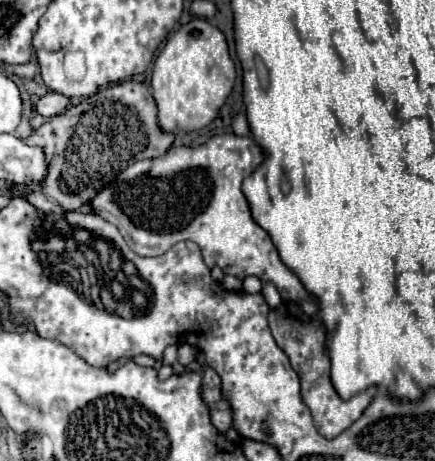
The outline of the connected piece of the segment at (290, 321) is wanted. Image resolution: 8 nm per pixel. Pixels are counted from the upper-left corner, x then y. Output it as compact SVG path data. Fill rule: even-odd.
M282 302L278 308L272 308L268 314L268 326L272 330L272 336L276 338L276 344L288 354L292 368L300 374L302 378L302 396L304 404L310 408L314 424L318 432L324 438L336 438L342 430L346 430L362 412L368 408L370 400L374 398L374 392L378 390L376 386L370 386L368 390L352 396L350 400L342 400L338 392L334 390L330 382L330 358L326 356L324 342L326 342L326 328L324 324L316 318L310 318L304 314L304 310L296 302Z

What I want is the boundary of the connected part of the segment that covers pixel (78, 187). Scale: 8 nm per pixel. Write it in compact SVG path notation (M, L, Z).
M120 82L114 86L108 86L104 90L98 90L94 96L84 100L78 106L66 108L66 112L50 118L44 126L32 132L32 136L26 140L32 146L44 146L46 148L46 160L48 160L48 176L40 186L20 186L14 188L16 194L24 196L30 204L44 212L70 212L86 202L90 202L100 186L108 184L122 172L128 164L134 160L144 160L144 158L158 158L162 156L174 142L172 132L164 132L158 126L156 118L156 102L152 98L152 92L142 84L142 82Z

